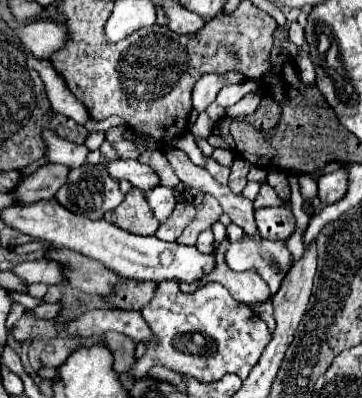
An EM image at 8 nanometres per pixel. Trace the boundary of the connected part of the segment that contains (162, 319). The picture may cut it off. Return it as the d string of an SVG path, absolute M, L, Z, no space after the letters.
M162 280L142 316L156 340L148 344L146 354L132 366L130 376L136 378L146 376L152 366L162 366L198 382L216 382L226 372L234 372L244 380L272 340L268 324L246 304L236 302L218 282L208 282L192 294L184 294L178 282Z

